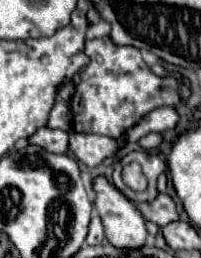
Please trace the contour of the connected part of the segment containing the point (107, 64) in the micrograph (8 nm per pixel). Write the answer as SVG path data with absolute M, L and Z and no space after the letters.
M106 35L86 41L86 55L90 63L80 71L80 83L74 91L76 97L70 101L76 133L98 133L120 139L152 109L180 103L178 79L154 75L144 63L140 49L132 45L114 45Z

